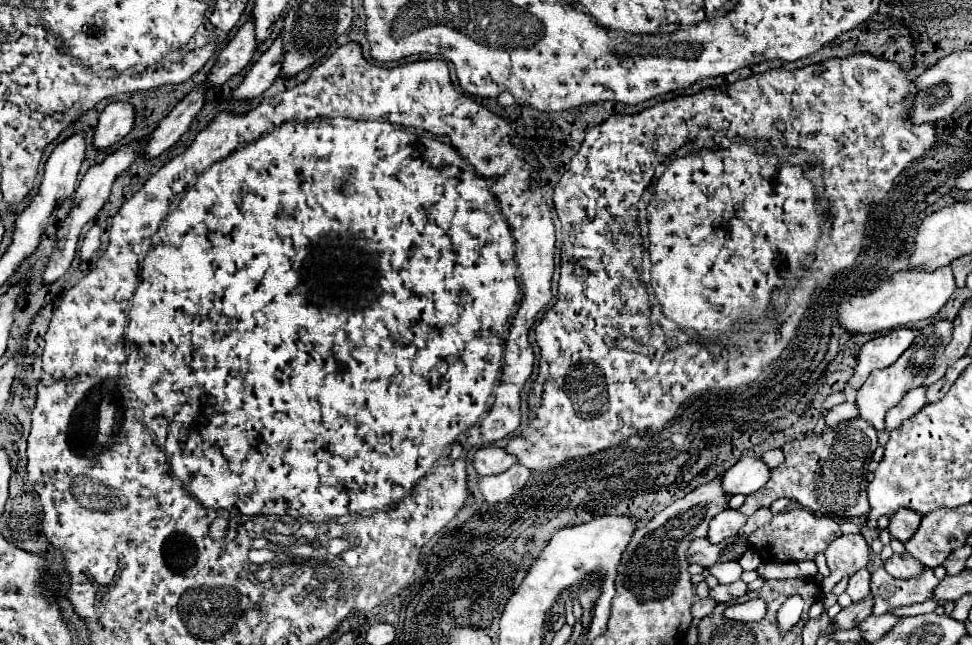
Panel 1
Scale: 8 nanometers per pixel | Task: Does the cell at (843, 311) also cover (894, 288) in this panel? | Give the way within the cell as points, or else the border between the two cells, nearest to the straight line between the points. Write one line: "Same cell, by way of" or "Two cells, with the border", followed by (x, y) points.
Same cell, by way of (877, 300)

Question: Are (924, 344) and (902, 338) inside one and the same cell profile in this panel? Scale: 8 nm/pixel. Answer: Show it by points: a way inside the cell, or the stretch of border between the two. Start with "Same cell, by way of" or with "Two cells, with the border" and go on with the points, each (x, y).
Two cells, with the border (858, 391), (874, 370), (883, 370), (896, 363), (896, 360), (914, 343), (914, 330)

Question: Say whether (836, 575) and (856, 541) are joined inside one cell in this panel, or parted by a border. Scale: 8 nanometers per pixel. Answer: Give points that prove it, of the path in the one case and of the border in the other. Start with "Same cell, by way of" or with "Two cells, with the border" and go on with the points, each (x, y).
Same cell, by way of (849, 563), (855, 552)

